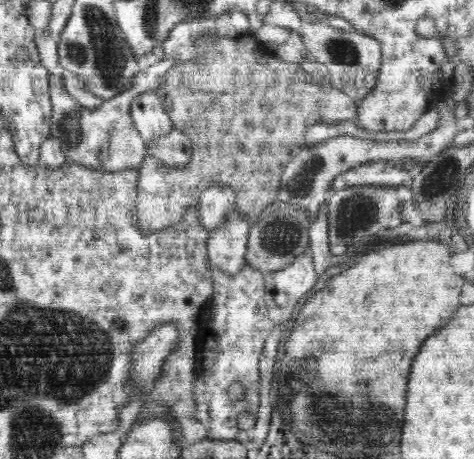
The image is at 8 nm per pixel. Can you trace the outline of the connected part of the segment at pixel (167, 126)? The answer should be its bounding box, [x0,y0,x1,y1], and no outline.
[130,91,174,144]

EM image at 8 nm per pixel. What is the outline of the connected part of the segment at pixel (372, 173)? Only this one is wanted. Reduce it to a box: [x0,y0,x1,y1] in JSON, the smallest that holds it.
[331,163,408,192]

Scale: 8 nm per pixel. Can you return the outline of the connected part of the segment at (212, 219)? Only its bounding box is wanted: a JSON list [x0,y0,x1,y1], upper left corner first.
[195,185,236,231]

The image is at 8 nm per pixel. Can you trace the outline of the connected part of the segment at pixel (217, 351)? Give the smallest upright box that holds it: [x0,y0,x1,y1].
[192,264,274,440]

